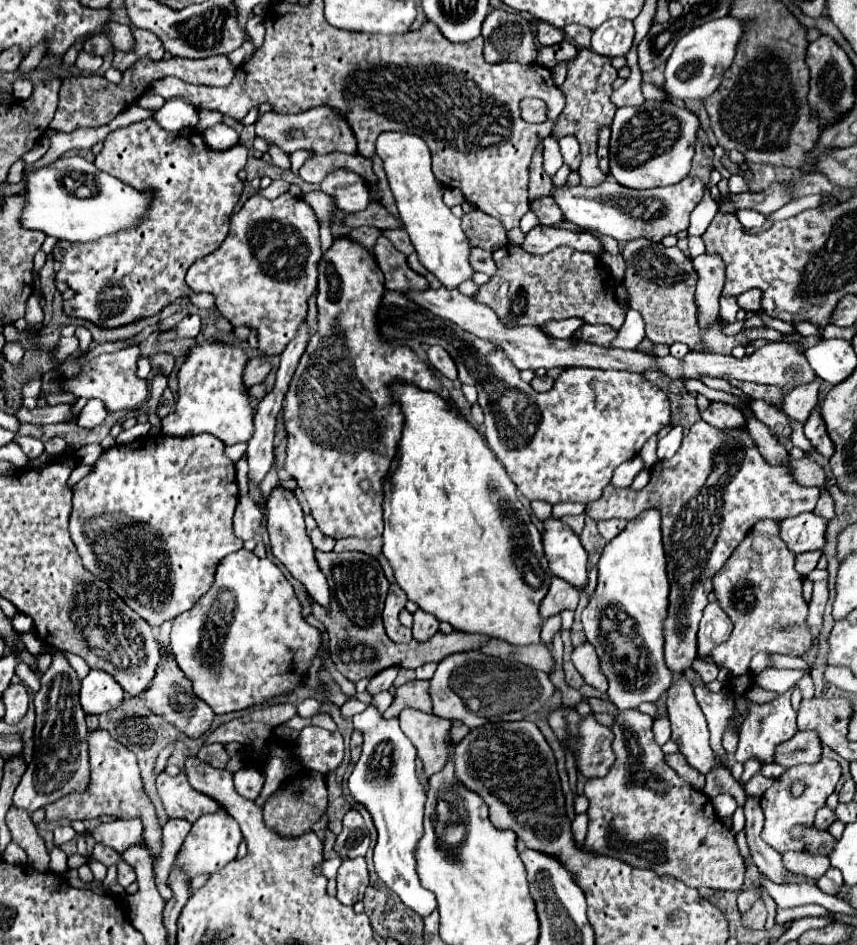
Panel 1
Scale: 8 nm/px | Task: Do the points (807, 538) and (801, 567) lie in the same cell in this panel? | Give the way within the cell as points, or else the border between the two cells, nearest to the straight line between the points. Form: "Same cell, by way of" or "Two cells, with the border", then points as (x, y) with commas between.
Two cells, with the border (796, 555), (801, 555), (802, 553), (815, 550), (821, 551)

